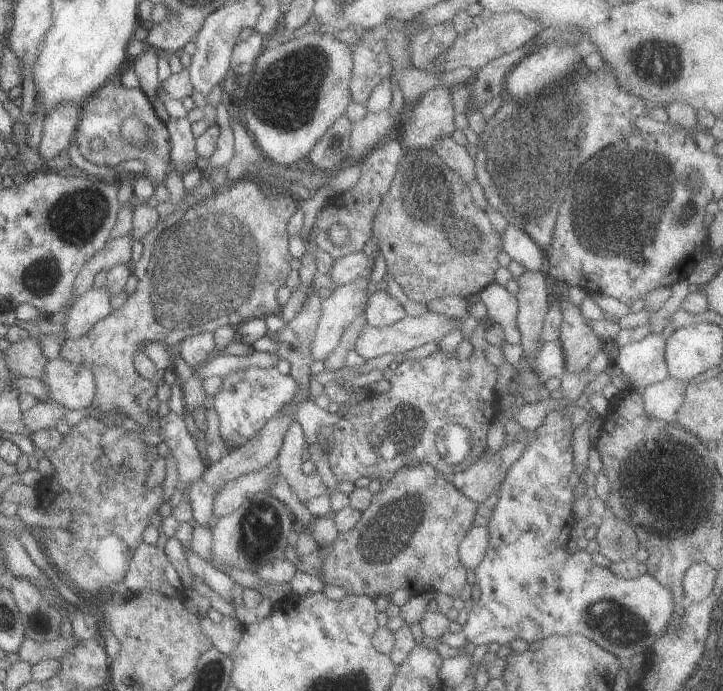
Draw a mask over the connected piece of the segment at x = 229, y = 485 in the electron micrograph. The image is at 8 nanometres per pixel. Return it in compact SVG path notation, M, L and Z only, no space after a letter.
M273 459L259 470L251 471L226 482L214 494L212 500L213 516L217 518L225 516L241 506L255 493L265 493L277 472L277 461Z

